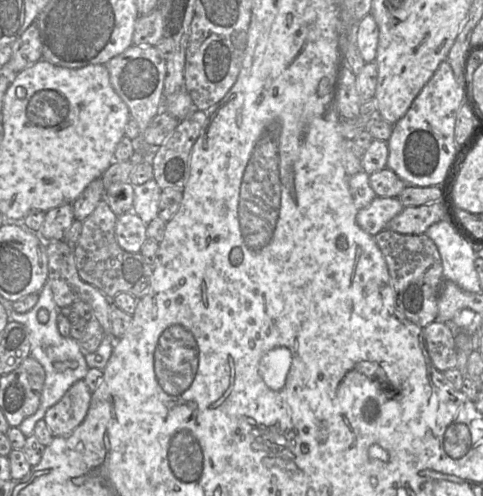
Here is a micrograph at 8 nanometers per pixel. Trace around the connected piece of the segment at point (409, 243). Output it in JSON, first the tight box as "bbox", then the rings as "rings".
{"bbox":[374,229,443,328],"rings":[[[384,229],[374,239],[385,259],[397,305],[405,317],[424,328],[435,321],[443,285],[443,266],[435,243],[424,234],[400,234]]]}

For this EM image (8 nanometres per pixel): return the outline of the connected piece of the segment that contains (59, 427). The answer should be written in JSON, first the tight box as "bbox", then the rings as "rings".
{"bbox":[44,381,92,437],"rings":[[[76,381],[53,406],[48,408],[44,421],[53,437],[68,436],[85,419],[92,393],[85,381]]]}

